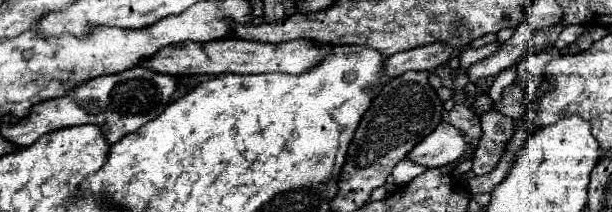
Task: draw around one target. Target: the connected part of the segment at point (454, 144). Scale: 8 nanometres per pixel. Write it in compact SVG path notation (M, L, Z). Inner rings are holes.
M442 122L428 138L424 138L408 154L408 160L424 164L428 168L438 168L438 166L456 162L458 158L470 154L472 150L474 150L474 144L466 134L462 134L460 128L452 126L450 122Z

